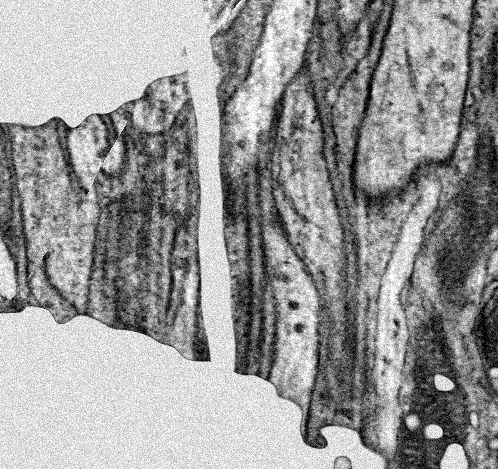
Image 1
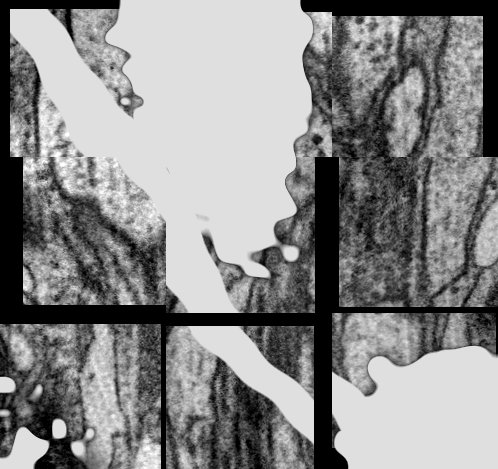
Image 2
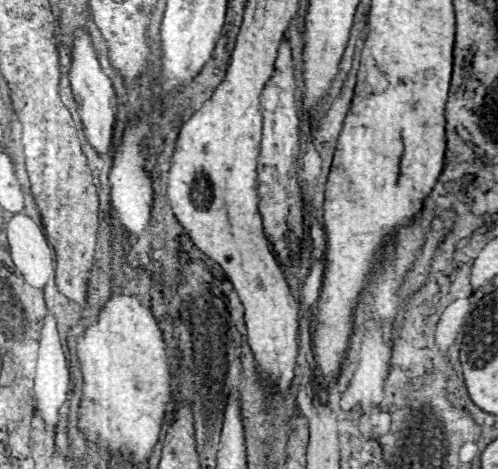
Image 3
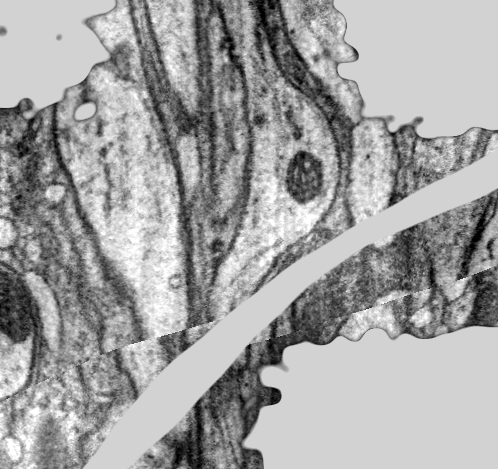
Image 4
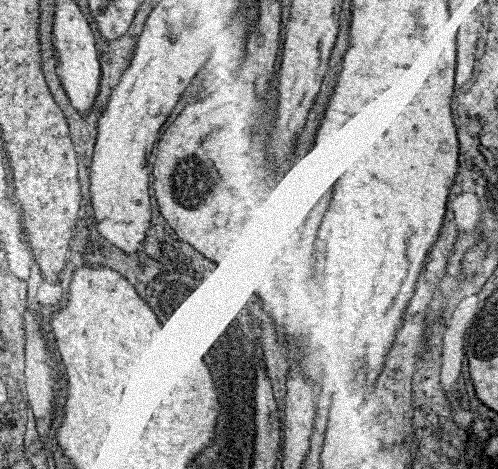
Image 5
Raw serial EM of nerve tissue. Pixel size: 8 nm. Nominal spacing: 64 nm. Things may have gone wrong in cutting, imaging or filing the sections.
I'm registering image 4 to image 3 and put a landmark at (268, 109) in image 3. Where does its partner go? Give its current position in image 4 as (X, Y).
(234, 94)

